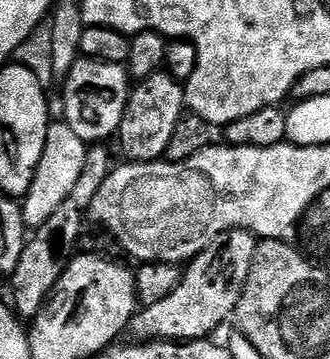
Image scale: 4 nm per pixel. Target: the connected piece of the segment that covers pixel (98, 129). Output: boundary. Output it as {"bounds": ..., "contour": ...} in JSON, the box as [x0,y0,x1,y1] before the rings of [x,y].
{"bounds":[63,59,131,143],"contour":[[[78,59],[69,71],[69,76],[63,81],[65,86],[65,117],[64,124],[79,135],[87,143],[105,143],[116,134],[121,126],[123,111],[127,107],[127,99],[131,92],[131,78],[125,65],[112,65],[106,61],[90,61]]]}

